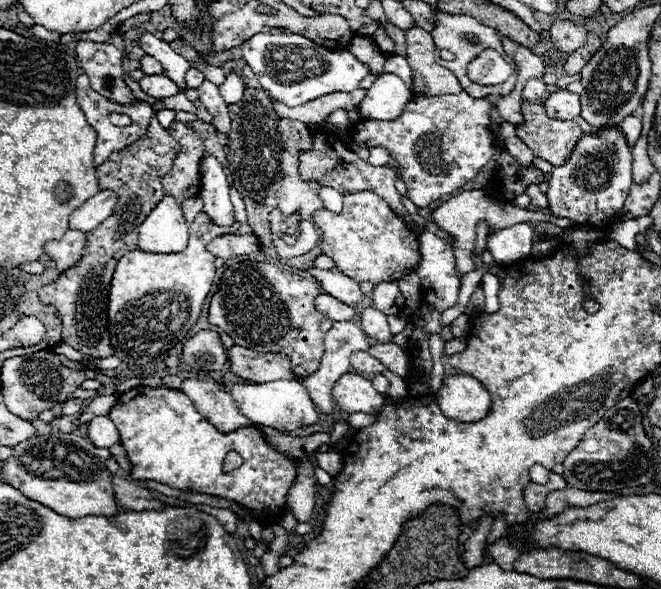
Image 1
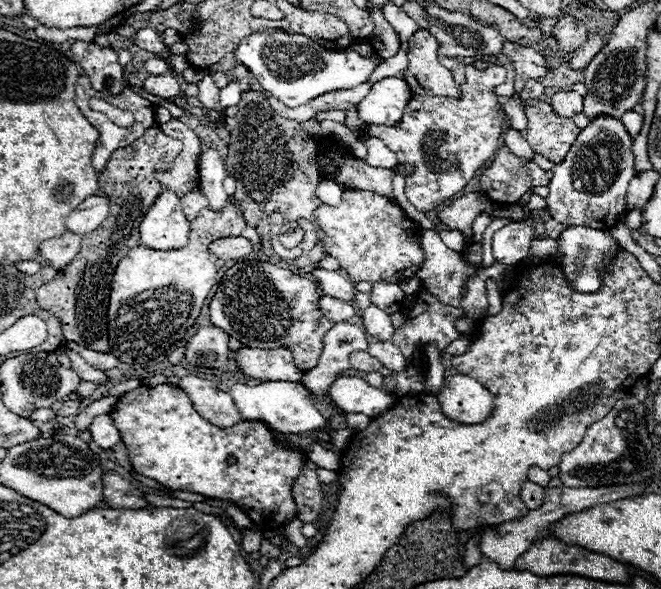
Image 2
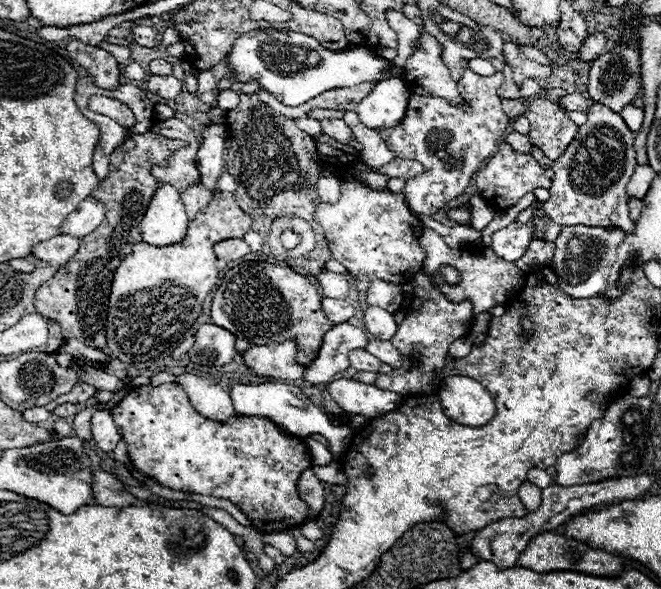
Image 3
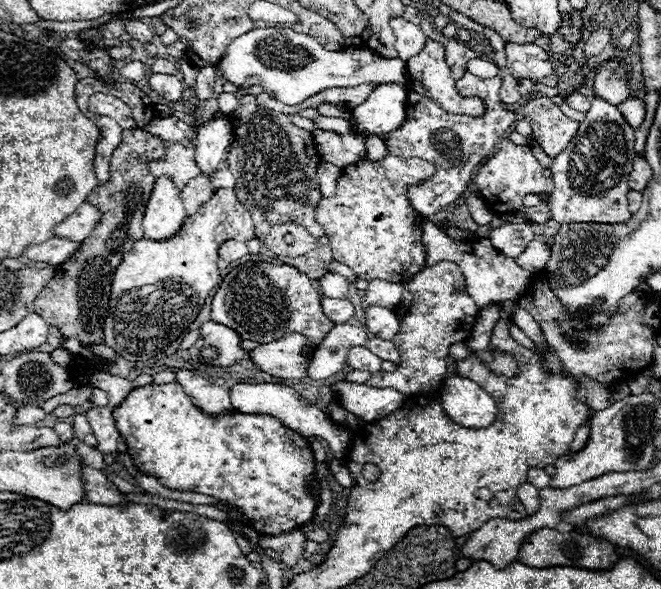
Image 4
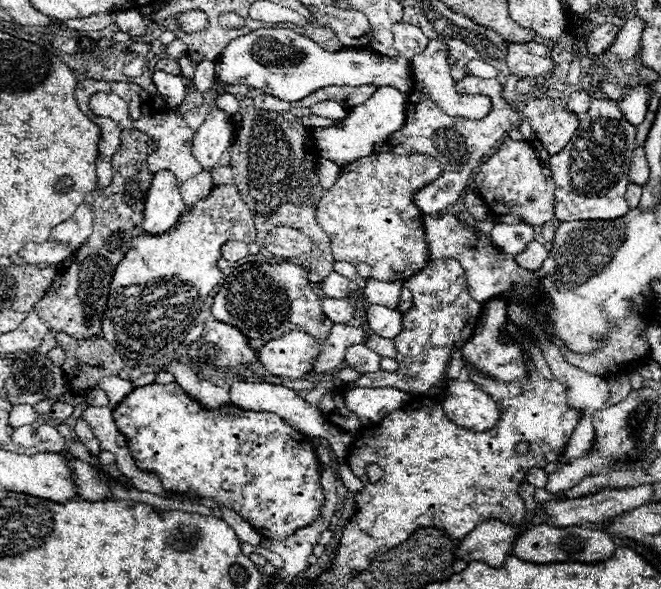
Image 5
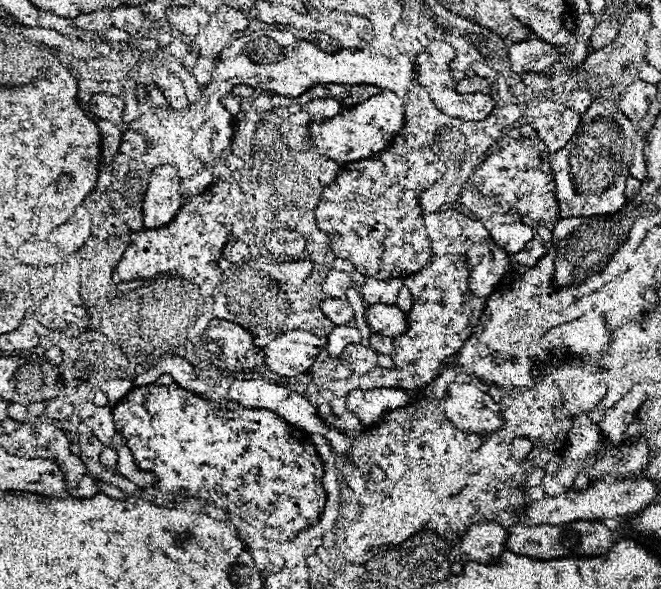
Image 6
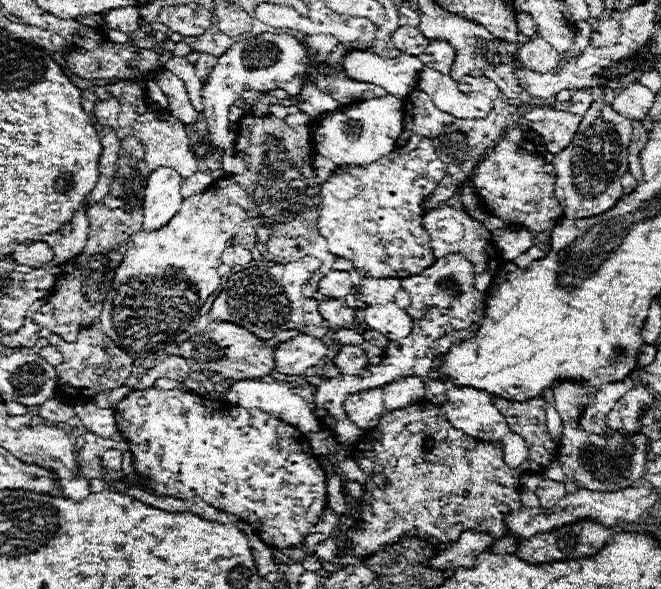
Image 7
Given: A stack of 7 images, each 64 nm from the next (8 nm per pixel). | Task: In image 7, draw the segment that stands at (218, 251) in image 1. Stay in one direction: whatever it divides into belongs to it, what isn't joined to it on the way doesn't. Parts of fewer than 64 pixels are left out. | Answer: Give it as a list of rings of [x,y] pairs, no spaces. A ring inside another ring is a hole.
[[[232,244],[222,254],[222,262],[228,266],[245,266],[250,260],[252,260],[251,251],[243,244]]]

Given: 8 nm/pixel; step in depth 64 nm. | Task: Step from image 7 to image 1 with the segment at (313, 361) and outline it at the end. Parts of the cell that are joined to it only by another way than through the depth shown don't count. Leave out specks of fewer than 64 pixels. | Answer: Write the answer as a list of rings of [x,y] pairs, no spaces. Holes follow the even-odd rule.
[[[232,346],[226,350],[230,372],[250,380],[250,382],[271,382],[276,380],[294,380],[299,378],[290,372],[290,360],[286,354],[262,354],[242,346]]]

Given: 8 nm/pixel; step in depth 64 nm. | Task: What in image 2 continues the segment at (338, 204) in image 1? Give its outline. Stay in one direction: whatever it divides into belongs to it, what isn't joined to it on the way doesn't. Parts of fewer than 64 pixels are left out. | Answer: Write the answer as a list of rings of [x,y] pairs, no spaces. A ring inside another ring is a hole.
[[[322,178],[318,190],[316,190],[316,196],[322,200],[322,204],[328,204],[328,206],[338,206],[342,202],[342,188],[336,186],[334,182]]]

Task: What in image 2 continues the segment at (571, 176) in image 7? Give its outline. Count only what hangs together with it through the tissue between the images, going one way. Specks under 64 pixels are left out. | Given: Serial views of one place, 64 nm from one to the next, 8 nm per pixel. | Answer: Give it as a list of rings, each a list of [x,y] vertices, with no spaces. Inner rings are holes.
[[[596,118],[580,130],[578,140],[566,154],[566,160],[552,168],[552,180],[548,184],[550,194],[546,198],[546,210],[564,226],[590,226],[604,228],[626,218],[626,190],[634,178],[634,154],[632,138],[616,118]],[[592,192],[602,192],[598,200],[598,220],[592,216]]]

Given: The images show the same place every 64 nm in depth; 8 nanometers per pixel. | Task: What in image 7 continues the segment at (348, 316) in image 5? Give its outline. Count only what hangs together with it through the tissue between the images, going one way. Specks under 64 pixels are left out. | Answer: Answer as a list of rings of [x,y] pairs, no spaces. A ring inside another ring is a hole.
[[[328,298],[318,302],[318,310],[324,320],[328,320],[332,326],[338,328],[350,328],[354,324],[354,310],[344,304],[344,300]]]

